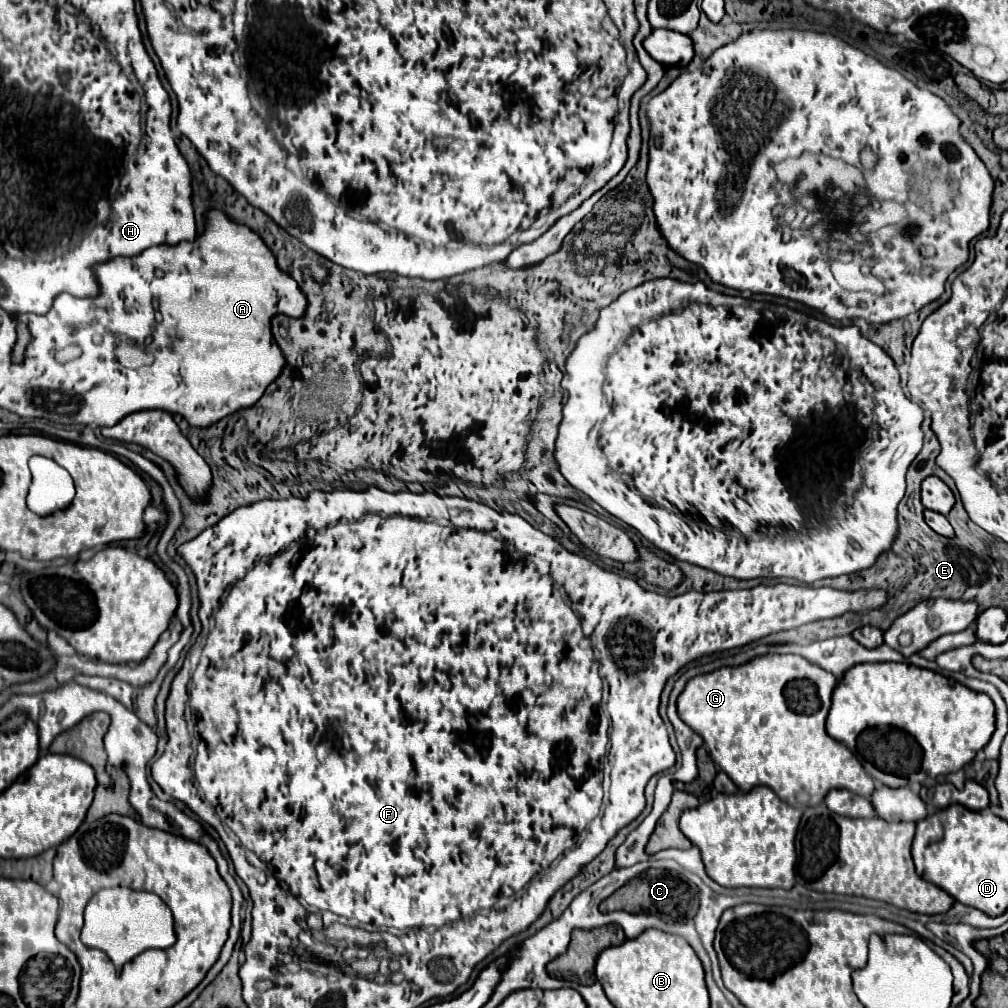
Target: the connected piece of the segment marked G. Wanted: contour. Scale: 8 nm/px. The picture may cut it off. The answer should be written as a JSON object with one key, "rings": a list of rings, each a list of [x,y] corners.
{"rings":[[[764,654],[740,666],[724,666],[714,672],[694,676],[682,694],[676,708],[684,724],[702,736],[710,748],[712,760],[732,778],[732,782],[748,792],[754,786],[770,786],[778,798],[794,808],[816,806],[832,788],[846,788],[860,796],[870,796],[874,790],[872,778],[864,772],[856,756],[840,742],[826,734],[826,716],[836,678],[820,666],[798,654]]]}

